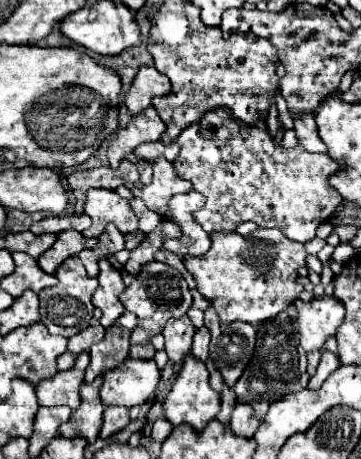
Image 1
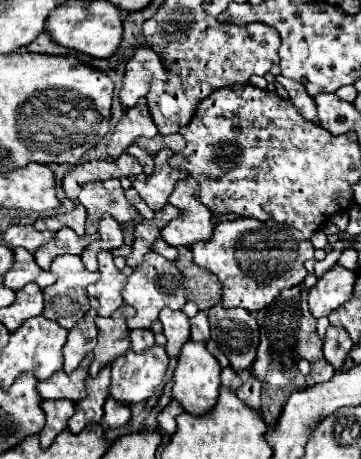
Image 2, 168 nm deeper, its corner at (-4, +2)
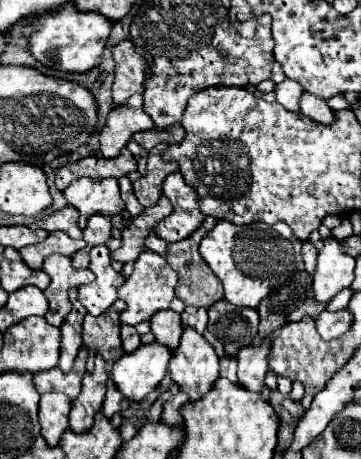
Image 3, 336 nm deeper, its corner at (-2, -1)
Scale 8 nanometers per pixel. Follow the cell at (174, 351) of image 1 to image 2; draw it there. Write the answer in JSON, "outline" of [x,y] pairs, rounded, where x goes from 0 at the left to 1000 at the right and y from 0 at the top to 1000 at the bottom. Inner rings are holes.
{"outline":[[[449,675],[443,693],[449,715],[454,715],[454,732],[460,732],[460,767],[476,780],[493,780],[499,758],[526,741],[526,706],[521,706],[521,688],[499,675]]]}

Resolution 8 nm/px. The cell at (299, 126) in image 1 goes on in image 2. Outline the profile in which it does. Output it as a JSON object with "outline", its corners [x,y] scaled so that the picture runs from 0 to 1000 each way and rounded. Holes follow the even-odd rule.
{"outline":[[[770,166],[770,179],[792,192],[798,209],[803,209],[803,222],[831,240],[831,248],[859,261],[859,266],[875,266],[881,270],[881,248],[875,248],[875,227],[864,218],[864,209],[842,196],[842,187],[820,174],[803,174],[803,170],[787,170],[787,166]]]}

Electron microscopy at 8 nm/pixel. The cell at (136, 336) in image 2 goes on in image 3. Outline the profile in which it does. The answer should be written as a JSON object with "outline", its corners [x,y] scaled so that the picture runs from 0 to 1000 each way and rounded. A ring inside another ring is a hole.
{"outline":[[[338,708],[338,760],[343,760],[343,769],[366,769],[371,760],[382,760],[388,756],[388,730],[382,730],[382,721],[371,717],[371,712],[360,712],[360,708]]]}

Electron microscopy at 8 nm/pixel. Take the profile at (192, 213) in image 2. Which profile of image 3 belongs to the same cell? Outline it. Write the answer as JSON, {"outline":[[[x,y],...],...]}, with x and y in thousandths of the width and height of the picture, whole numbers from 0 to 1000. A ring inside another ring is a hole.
{"outline":[[[504,377],[465,381],[449,403],[449,420],[471,434],[476,464],[427,495],[427,508],[460,529],[488,529],[526,516],[565,481],[548,420],[510,399]]]}

